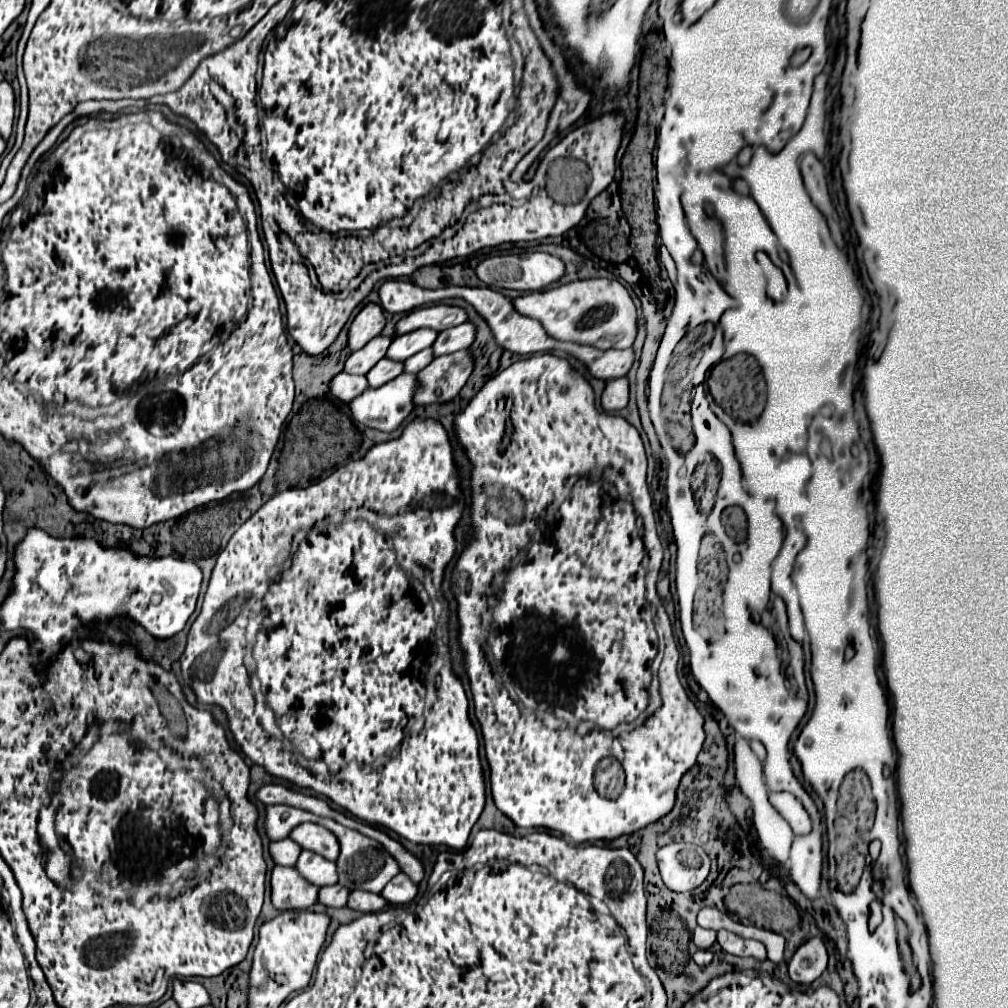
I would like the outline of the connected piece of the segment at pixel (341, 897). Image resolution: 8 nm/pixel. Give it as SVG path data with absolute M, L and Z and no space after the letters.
M330 885L330 887L320 889L318 901L324 903L326 907L344 907L348 903L348 895L350 895L350 889L342 885Z

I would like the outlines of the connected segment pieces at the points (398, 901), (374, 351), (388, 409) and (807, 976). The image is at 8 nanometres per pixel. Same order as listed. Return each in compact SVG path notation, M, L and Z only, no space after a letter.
M398 873L382 891L382 897L386 897L392 905L404 905L410 903L416 895L418 895L418 885L406 875L406 873Z
M382 335L374 337L366 347L362 347L360 351L354 351L350 355L344 371L352 373L352 375L366 375L380 359L386 357L390 343L392 343L390 337L382 337Z
M402 373L378 389L366 389L350 403L352 417L378 431L394 431L412 413L414 395L420 389L418 375Z
M810 937L796 949L796 953L788 963L790 979L796 983L812 983L824 973L826 965L828 965L828 951L822 937Z

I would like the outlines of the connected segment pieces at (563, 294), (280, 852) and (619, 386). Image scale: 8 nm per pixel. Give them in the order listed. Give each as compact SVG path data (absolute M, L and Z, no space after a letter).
M584 279L572 281L548 291L534 291L514 299L514 307L542 323L546 333L560 341L594 345L598 349L632 347L638 333L638 311L628 289L616 279Z
M288 837L288 839L274 841L270 845L270 853L272 853L272 859L276 865L296 865L296 861L302 853L302 847Z
M626 377L608 381L606 389L602 393L602 407L604 407L604 411L620 411L628 405L628 397L630 397L630 391L628 391Z

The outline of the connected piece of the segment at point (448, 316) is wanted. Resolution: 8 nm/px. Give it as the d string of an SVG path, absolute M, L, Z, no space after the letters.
M432 305L432 307L422 307L414 309L406 317L402 317L396 325L396 333L410 333L420 327L428 327L434 331L444 331L450 327L456 327L460 323L468 321L468 315L460 307L450 307L450 305Z

